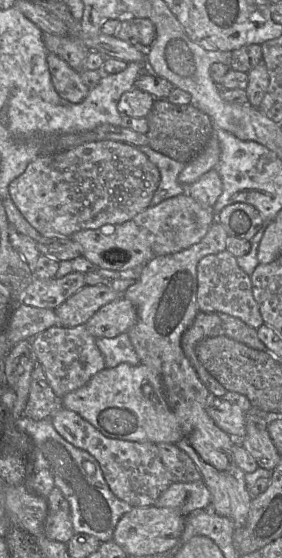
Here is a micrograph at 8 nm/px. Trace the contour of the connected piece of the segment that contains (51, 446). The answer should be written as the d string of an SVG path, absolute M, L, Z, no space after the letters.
M23 416L21 429L32 443L33 471L49 470L55 486L68 501L74 532L93 535L101 542L113 540L118 521L133 507L113 494L98 461L87 451L73 446L60 436L50 419L34 421Z

